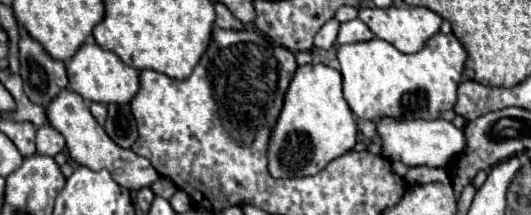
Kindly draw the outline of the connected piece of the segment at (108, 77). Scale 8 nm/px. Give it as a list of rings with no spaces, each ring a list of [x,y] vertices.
[[[85,43],[67,63],[67,77],[69,77],[69,87],[79,93],[87,101],[97,101],[97,103],[129,103],[137,91],[139,91],[139,71],[125,65],[115,53],[101,49],[95,43]]]

